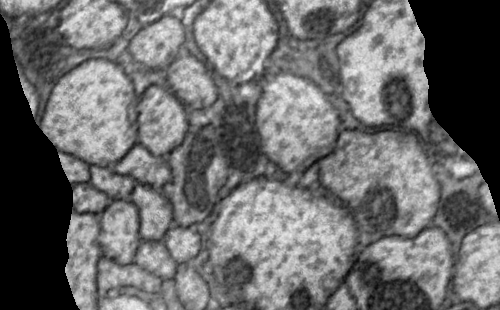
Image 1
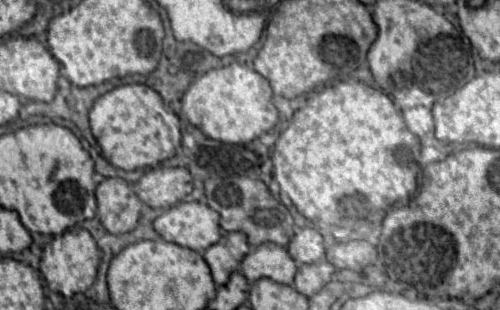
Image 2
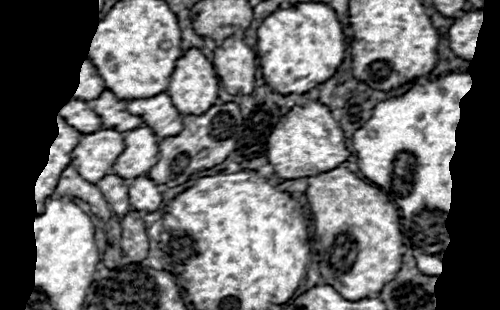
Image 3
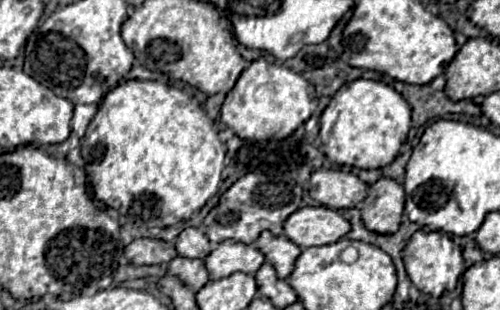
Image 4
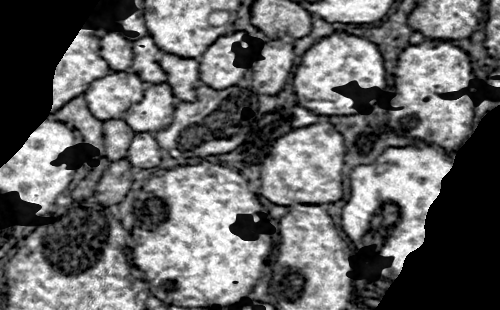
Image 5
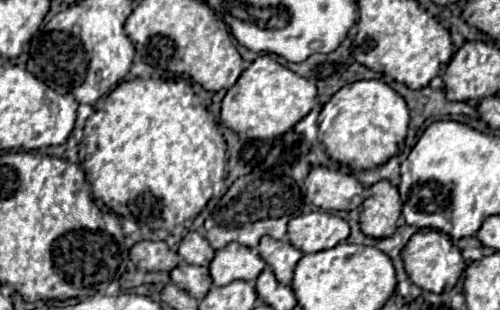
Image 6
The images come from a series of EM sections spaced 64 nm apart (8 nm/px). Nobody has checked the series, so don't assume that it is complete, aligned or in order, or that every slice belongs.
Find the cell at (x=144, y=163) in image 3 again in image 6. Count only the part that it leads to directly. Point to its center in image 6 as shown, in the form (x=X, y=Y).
(x=237, y=261)

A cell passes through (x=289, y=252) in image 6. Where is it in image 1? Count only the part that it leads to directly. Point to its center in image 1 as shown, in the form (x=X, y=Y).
(x=153, y=171)

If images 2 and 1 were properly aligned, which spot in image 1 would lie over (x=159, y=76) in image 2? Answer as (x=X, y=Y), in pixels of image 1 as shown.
(x=293, y=42)

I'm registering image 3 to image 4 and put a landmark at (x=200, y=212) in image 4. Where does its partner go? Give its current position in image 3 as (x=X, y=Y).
(x=178, y=192)

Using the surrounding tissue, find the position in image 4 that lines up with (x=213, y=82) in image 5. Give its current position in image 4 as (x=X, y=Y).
(x=291, y=226)

